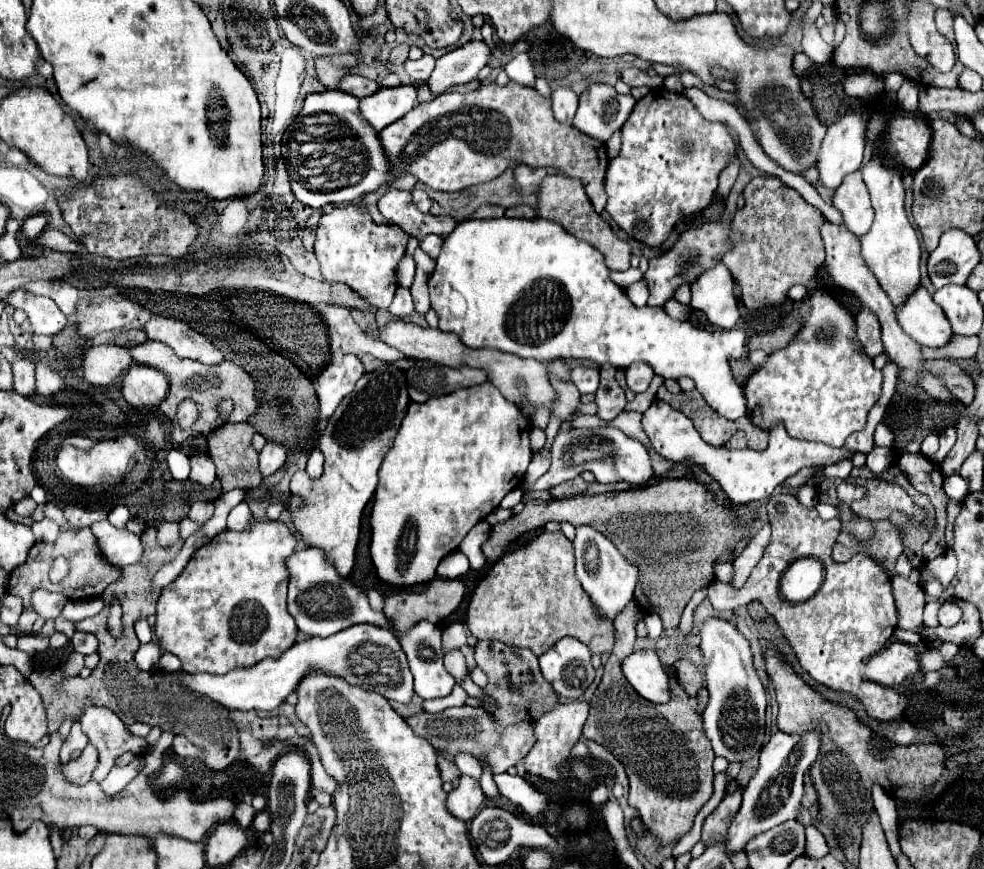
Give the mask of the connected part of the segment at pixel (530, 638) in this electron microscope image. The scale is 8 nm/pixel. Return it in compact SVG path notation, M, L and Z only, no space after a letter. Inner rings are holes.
M541 532L527 546L517 548L503 556L497 564L491 566L485 580L475 588L469 610L467 610L467 628L477 640L499 640L509 646L529 648L535 656L547 652L557 638L577 638L589 646L593 654L611 652L615 644L615 628L613 622L601 620L589 600L579 580L575 578L575 554L573 544L561 532Z

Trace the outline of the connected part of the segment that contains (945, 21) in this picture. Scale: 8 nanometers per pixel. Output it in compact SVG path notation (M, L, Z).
M937 8L935 12L935 22L941 34L945 34L951 42L955 42L955 32L953 32L953 14L947 8Z

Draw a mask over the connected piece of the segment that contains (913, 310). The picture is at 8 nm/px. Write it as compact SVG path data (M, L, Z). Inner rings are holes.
M925 286L917 288L917 292L913 292L913 296L909 296L909 300L897 310L897 320L921 346L941 348L953 338L947 316L941 312L941 306L933 302Z

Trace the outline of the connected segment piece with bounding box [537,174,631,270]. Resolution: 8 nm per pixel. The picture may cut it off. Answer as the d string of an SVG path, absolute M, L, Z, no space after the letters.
M561 174L545 176L539 184L539 190L537 190L537 212L539 212L541 218L557 222L559 226L565 228L565 232L569 232L575 238L585 240L593 248L597 248L605 256L605 264L607 264L609 270L627 270L629 268L631 246L625 240L619 240L615 236L615 232L609 228L609 224L593 210L581 180L567 178L567 176L561 176Z

